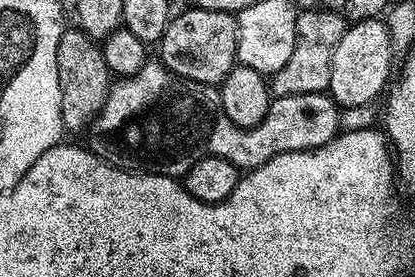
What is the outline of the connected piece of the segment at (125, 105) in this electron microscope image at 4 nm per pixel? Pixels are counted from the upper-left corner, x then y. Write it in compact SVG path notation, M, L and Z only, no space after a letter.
M151 60L146 66L142 66L134 77L116 81L112 85L111 91L107 94L107 102L97 119L98 125L103 125L107 130L90 131L92 134L89 149L109 166L119 166L123 170L136 172L164 174L166 178L178 179L187 173L189 167L197 164L197 160L210 154L221 156L221 160L229 160L229 164L246 172L273 160L273 156L278 154L316 150L329 144L335 135L340 133L340 113L339 103L327 92L272 97L269 112L265 112L265 120L261 120L261 124L257 124L252 130L245 130L233 124L229 116L225 116L225 108L221 104L221 96L216 87L177 78L166 66Z

